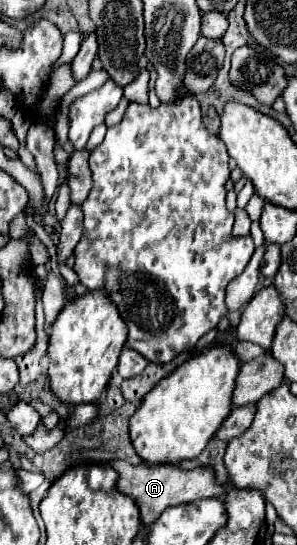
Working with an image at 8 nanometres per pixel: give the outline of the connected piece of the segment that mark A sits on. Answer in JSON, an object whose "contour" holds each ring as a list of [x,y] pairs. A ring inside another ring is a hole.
{"contour":[[[121,460],[109,462],[109,464],[119,474],[117,488],[123,494],[133,496],[133,500],[137,502],[137,506],[141,510],[143,528],[153,524],[161,516],[161,512],[169,506],[189,504],[193,500],[205,500],[205,498],[219,498],[225,494],[225,486],[217,482],[215,470],[211,466],[203,466],[203,468],[195,468],[195,470],[181,470],[181,468],[171,466],[171,464],[157,464],[157,466],[139,464],[139,466],[133,466],[133,464],[121,462]]]}

